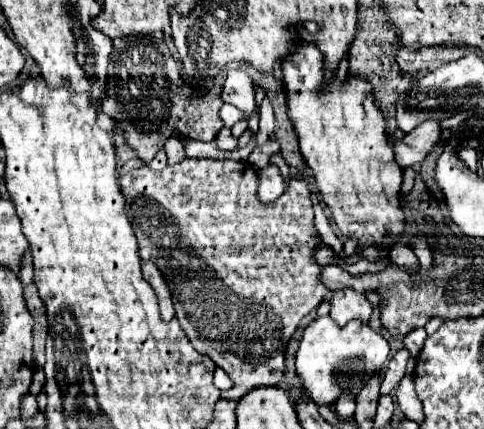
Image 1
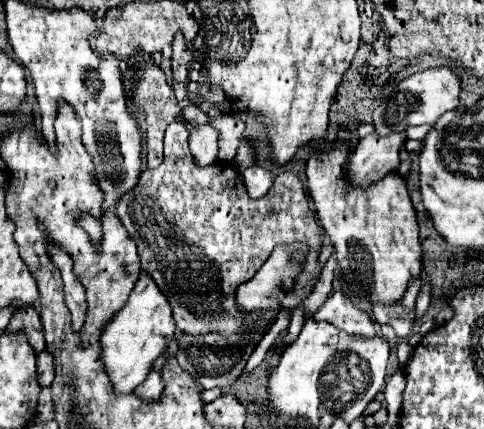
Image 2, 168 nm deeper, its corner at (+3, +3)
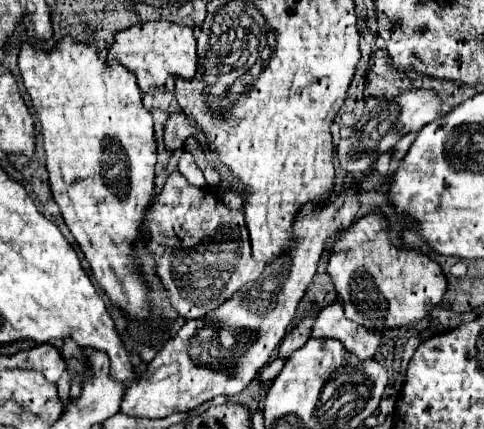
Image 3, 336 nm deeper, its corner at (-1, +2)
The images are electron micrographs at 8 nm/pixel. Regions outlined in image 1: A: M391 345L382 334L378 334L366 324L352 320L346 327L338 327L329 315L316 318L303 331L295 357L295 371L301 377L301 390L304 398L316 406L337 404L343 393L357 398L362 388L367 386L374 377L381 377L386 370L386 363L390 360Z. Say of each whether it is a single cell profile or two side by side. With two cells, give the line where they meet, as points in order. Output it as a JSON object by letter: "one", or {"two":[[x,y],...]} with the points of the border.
{"A":"one"}

